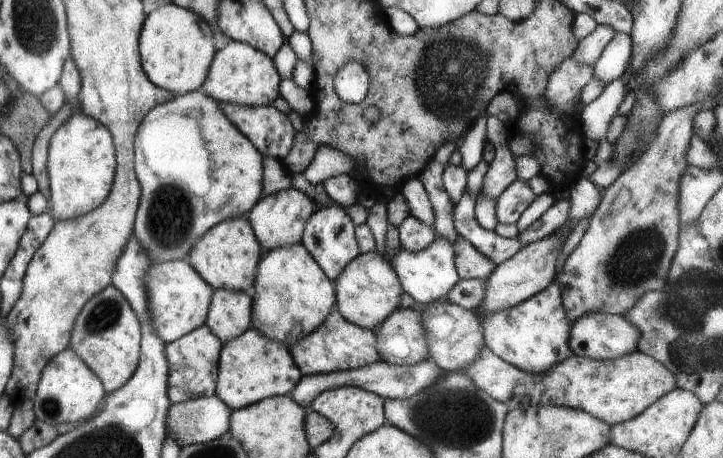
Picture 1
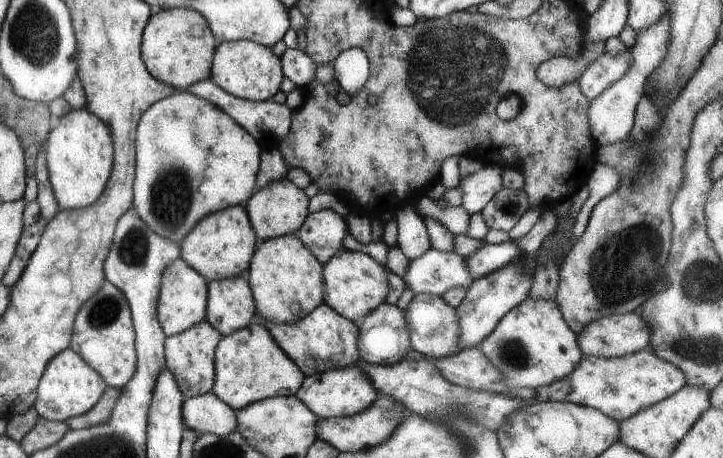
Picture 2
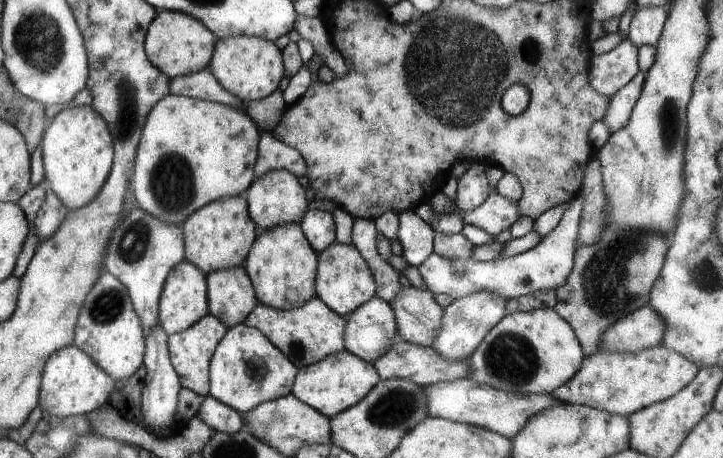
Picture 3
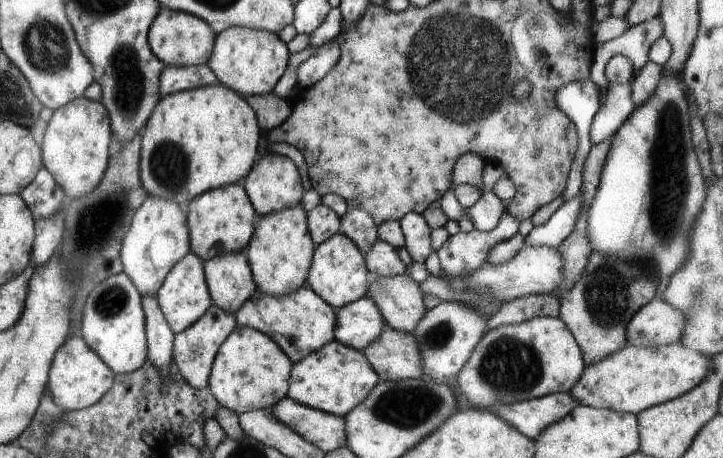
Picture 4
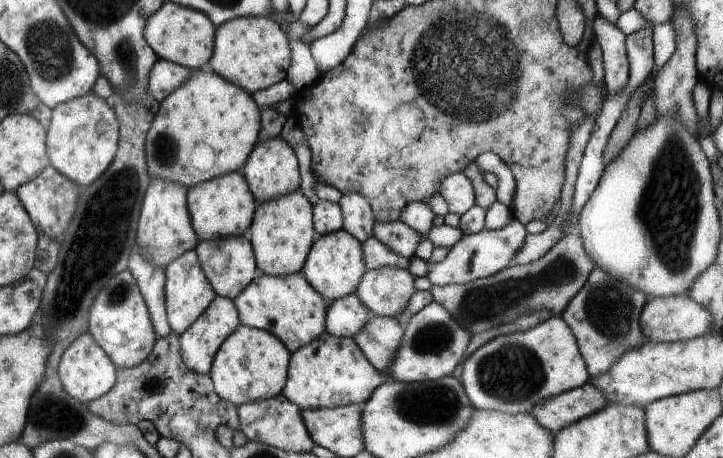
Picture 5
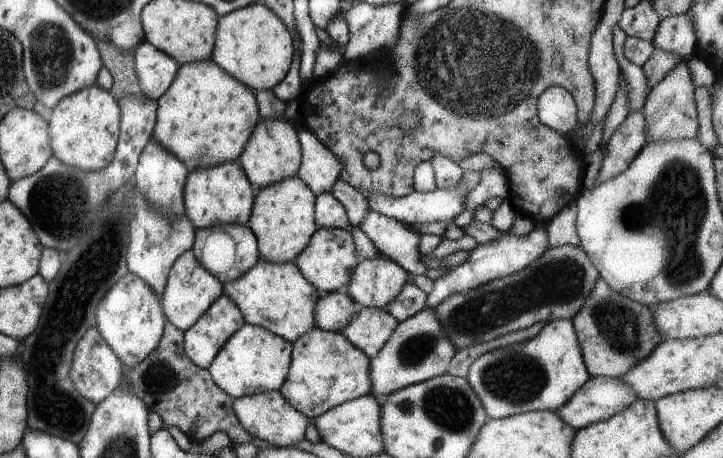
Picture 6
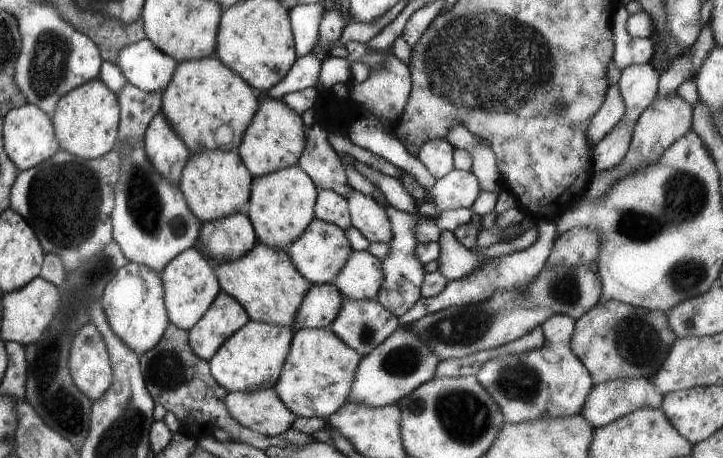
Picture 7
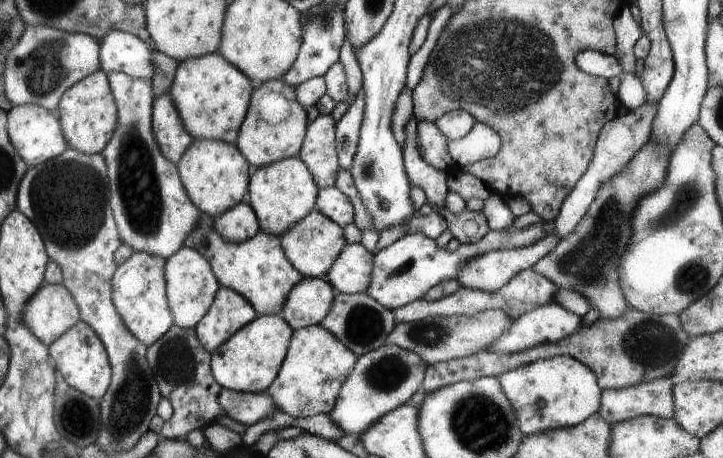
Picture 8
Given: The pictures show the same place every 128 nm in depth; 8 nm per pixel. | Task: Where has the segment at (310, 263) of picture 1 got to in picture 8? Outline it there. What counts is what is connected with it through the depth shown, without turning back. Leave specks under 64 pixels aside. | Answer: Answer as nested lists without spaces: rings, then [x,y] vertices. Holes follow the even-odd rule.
[[[294,155],[251,169],[247,198],[249,198],[249,205],[254,211],[260,230],[278,238],[314,208],[318,190],[307,166],[297,155]]]

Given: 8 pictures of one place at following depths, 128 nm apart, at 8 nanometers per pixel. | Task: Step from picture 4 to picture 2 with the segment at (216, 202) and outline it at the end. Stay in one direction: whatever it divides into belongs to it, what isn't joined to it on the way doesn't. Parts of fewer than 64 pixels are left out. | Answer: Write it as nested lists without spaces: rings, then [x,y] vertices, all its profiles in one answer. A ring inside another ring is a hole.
[[[243,204],[207,214],[178,243],[180,258],[207,282],[243,276],[258,241]]]

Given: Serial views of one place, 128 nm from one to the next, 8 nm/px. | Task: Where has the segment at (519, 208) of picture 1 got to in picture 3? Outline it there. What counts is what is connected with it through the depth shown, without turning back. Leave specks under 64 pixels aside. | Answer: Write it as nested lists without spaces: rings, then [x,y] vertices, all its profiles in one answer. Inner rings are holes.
[[[484,165],[484,167],[491,192],[475,210],[463,212],[455,207],[454,212],[464,224],[473,224],[483,232],[495,235],[509,228],[519,218],[519,212],[517,212],[517,201],[510,201],[495,192],[495,184],[503,176],[504,170],[497,166]]]

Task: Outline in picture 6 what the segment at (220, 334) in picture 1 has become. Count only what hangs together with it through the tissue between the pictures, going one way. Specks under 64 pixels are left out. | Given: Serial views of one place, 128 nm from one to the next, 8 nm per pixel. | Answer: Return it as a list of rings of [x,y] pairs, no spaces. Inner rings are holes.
[[[219,223],[216,226],[212,225],[211,227],[195,230],[191,250],[197,260],[201,257],[201,248],[205,244],[205,238],[215,229],[227,234],[235,244],[233,265],[227,268],[227,270],[221,270],[216,277],[223,284],[226,281],[237,279],[241,274],[249,270],[249,268],[252,268],[258,258],[258,249],[255,236],[253,236],[247,226],[239,223]]]

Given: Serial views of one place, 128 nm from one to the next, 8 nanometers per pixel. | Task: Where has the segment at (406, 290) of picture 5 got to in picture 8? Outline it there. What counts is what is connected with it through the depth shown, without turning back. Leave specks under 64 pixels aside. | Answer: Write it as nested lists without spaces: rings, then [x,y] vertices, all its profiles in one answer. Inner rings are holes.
[[[346,243],[325,274],[336,293],[364,293],[372,270],[373,254],[360,243]]]

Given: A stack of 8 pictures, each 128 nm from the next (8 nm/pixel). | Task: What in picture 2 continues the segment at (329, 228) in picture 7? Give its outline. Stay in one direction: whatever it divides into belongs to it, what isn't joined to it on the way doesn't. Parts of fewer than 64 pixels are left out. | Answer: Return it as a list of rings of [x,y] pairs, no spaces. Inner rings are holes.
[[[341,247],[329,262],[321,265],[323,278],[323,303],[332,308],[339,316],[357,324],[373,308],[383,304],[387,294],[387,269],[377,264],[373,258],[361,251],[355,252]]]

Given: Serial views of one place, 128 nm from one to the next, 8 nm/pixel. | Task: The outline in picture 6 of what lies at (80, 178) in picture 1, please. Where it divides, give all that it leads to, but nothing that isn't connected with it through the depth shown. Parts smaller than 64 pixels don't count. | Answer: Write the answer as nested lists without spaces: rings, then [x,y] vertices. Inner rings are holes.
[[[95,84],[90,85],[89,87],[84,87],[82,90],[76,91],[75,93],[69,94],[65,96],[60,102],[57,102],[57,105],[50,110],[52,113],[50,115],[48,121],[48,136],[49,136],[49,145],[52,149],[52,156],[57,158],[60,162],[63,162],[65,165],[72,165],[82,170],[91,170],[97,171],[101,168],[104,168],[108,163],[109,160],[113,157],[116,145],[117,145],[117,138],[119,132],[119,108],[117,100],[108,92],[105,91],[103,88],[96,86]]]

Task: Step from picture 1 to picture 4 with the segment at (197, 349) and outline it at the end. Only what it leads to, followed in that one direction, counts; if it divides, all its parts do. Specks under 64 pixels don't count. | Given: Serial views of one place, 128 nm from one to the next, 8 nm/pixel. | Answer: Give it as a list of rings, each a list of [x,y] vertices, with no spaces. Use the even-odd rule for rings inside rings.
[[[209,306],[207,310],[191,326],[181,332],[174,333],[172,342],[172,359],[177,366],[181,378],[195,390],[203,390],[208,386],[210,366],[219,345],[237,326],[234,314],[227,314],[217,306]]]

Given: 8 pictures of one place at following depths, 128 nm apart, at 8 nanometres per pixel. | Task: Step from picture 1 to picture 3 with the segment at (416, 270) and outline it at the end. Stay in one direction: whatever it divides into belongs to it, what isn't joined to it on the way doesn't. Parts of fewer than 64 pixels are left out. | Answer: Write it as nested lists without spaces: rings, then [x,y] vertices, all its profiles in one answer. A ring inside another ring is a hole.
[[[577,193],[563,210],[557,226],[544,236],[529,250],[503,258],[503,260],[488,260],[477,262],[470,258],[455,258],[447,260],[438,254],[431,253],[419,266],[419,276],[425,282],[427,290],[433,294],[443,293],[452,299],[461,298],[467,294],[475,294],[477,290],[489,290],[501,298],[517,298],[537,292],[537,290],[551,290],[561,286],[565,282],[565,276],[569,274],[572,266],[572,252],[577,238],[579,215],[583,202]]]

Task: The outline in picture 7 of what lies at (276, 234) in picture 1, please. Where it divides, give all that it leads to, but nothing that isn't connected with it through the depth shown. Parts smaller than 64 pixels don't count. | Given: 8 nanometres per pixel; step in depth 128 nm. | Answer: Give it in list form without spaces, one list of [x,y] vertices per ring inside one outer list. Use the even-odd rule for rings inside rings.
[[[267,94],[261,99],[257,97],[257,100],[257,109],[235,150],[253,177],[297,164],[305,141],[305,127],[301,115],[288,108],[281,99],[271,99]]]

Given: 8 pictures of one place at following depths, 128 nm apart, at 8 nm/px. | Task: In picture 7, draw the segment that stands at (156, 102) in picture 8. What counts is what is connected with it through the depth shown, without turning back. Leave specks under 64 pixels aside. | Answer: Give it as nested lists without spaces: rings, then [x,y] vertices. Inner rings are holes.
[[[161,110],[147,124],[142,140],[146,158],[153,164],[153,169],[171,183],[178,183],[190,153]]]

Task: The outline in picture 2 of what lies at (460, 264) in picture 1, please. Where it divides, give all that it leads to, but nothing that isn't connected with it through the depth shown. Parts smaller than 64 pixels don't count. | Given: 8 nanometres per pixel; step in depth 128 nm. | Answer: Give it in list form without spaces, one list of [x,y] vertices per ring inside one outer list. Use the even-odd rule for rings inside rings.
[[[511,239],[505,242],[490,245],[485,242],[478,252],[473,252],[471,256],[465,256],[463,262],[467,264],[467,270],[471,274],[473,281],[481,278],[491,271],[495,271],[505,264],[509,264],[511,260],[516,260],[523,255],[523,250],[517,248],[517,244]]]

